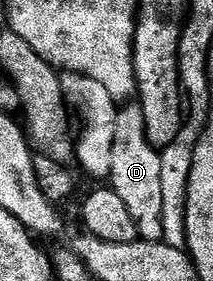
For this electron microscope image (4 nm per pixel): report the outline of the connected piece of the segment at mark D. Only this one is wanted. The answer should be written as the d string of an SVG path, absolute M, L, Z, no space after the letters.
M122 106L117 112L115 121L115 141L111 141L111 173L107 180L108 186L119 193L119 198L123 200L123 205L127 205L127 213L131 213L131 221L135 221L135 229L142 239L164 240L163 233L163 180L159 177L163 173L161 164L161 151L152 147L145 139L145 122L140 106Z

